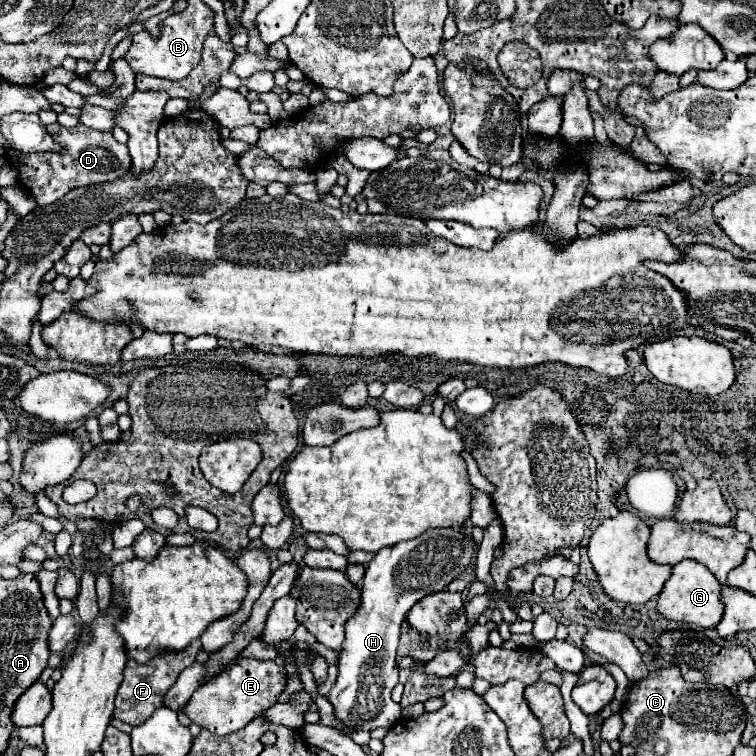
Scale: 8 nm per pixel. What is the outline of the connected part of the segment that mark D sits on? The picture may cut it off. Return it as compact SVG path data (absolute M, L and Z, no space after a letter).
M60 124L46 126L54 142L64 144L64 152L16 152L10 150L6 154L6 160L18 170L20 182L30 190L30 194L36 198L40 206L48 206L62 196L66 196L72 188L78 186L90 186L98 182L112 182L116 178L122 178L130 166L132 158L128 154L128 146L114 140L110 132L100 132L86 128L84 124L78 124L74 128L64 128Z

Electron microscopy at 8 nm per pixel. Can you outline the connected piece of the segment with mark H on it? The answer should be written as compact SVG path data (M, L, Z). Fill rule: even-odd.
M436 528L426 530L408 542L398 542L398 546L388 546L378 550L372 562L366 566L366 576L360 582L362 588L362 604L350 622L346 622L346 642L340 650L338 660L338 678L328 694L330 704L334 706L334 714L350 728L374 730L378 726L390 728L400 720L400 706L390 700L392 688L398 684L398 666L396 666L396 648L400 638L400 624L404 622L408 610L424 596L444 590L454 578L458 578L476 556L478 546L472 536L466 536L460 528Z

